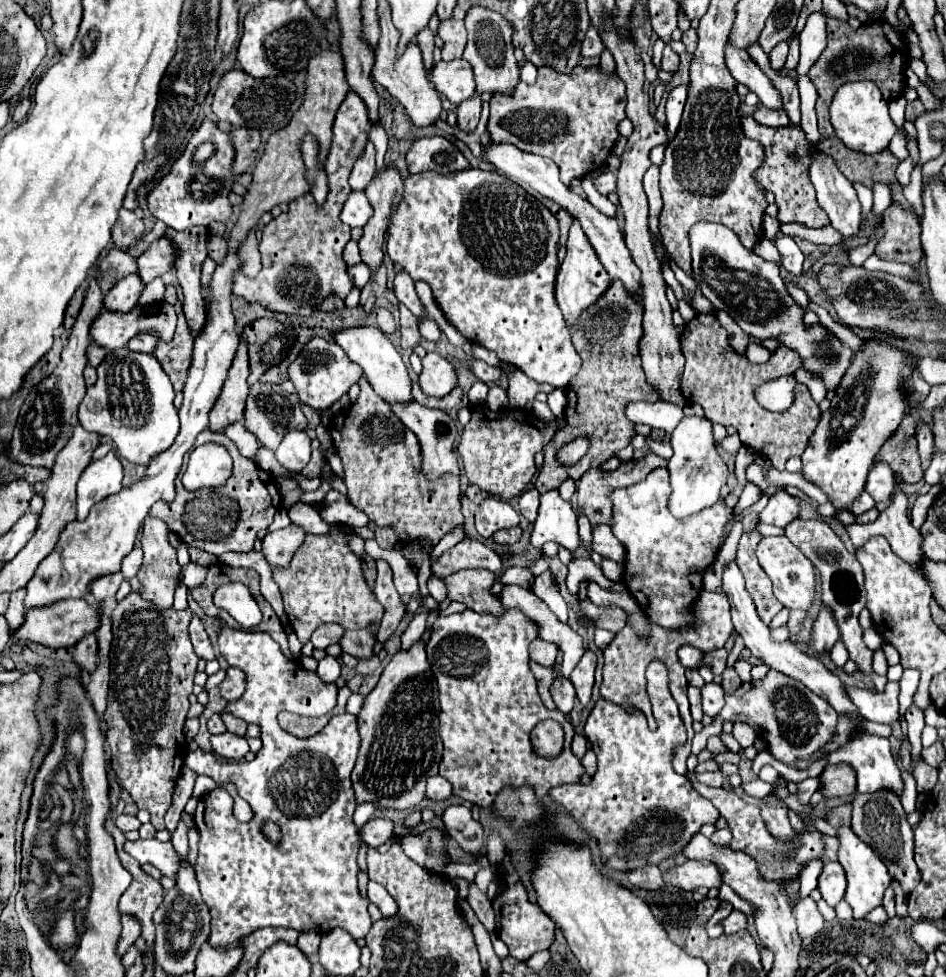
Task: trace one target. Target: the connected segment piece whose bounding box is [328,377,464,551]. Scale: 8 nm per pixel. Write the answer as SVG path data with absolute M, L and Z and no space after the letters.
M364 377L360 379L360 389L358 399L346 411L334 415L328 425L336 453L344 465L348 497L352 505L364 511L378 527L394 527L400 543L412 543L420 551L426 551L422 543L424 537L436 545L448 531L464 523L458 477L446 475L434 483L426 483L424 475L420 475L420 445L416 435L394 417L390 405L374 393Z

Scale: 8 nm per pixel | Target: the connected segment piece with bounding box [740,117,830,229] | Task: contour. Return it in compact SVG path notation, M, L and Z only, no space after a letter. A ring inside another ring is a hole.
M740 117L740 125L748 139L754 139L764 147L764 163L752 173L752 177L766 191L774 193L780 223L802 223L802 225L814 227L814 229L830 225L826 213L820 209L816 197L812 195L812 183L810 183L810 175L808 175L812 157L810 157L810 143L806 141L804 131L800 127L780 127L780 129L764 127L764 125L756 123L752 117ZM796 143L800 143L800 155L804 155L804 163L792 163L792 159L788 159L788 151L792 151L792 147L796 147Z

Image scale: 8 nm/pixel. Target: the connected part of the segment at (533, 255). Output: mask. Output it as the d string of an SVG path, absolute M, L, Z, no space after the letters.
M464 169L464 171L456 171L450 175L440 175L434 171L426 171L426 173L416 173L416 175L408 175L408 179L404 181L404 197L402 201L396 205L396 209L390 213L388 217L388 243L386 243L386 251L390 255L390 259L394 263L404 265L404 271L416 281L422 279L430 285L432 295L438 303L438 307L442 309L444 317L470 341L476 345L486 347L488 351L494 351L498 355L500 361L510 363L514 367L518 367L522 373L526 373L530 379L534 379L536 383L550 383L554 387L566 387L568 381L578 373L580 369L580 355L576 353L572 339L570 339L570 331L564 323L564 317L560 313L560 307L554 299L554 285L556 285L556 275L558 275L558 221L556 217L530 193L526 193L522 187L518 187L514 181L510 181L508 177L496 173L496 171L482 171L482 169Z

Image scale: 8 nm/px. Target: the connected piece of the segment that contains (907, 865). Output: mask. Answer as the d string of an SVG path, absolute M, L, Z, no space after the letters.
M878 791L868 795L856 795L852 801L852 831L870 845L876 855L888 867L888 873L894 881L900 883L904 893L910 893L920 883L920 873L914 863L914 833L906 821L906 813L900 805L900 797L890 791Z

